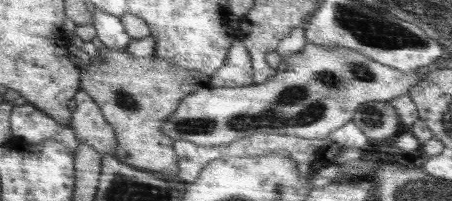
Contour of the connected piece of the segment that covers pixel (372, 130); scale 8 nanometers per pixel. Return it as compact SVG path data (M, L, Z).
M374 101L361 104L353 116L353 121L362 128L374 144L389 142L398 132L398 115L389 101Z

